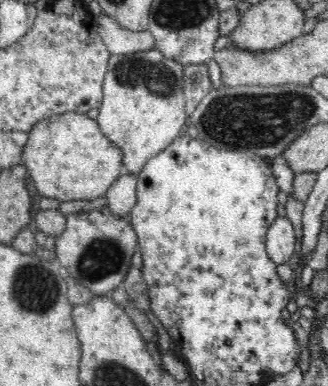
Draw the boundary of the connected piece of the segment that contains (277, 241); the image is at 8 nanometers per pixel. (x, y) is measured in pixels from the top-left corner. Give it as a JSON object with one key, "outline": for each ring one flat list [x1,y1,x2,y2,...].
{"outline":[[283,213,277,215,269,228,265,238,267,254,276,264,287,263,295,251,295,231,292,222]]}

